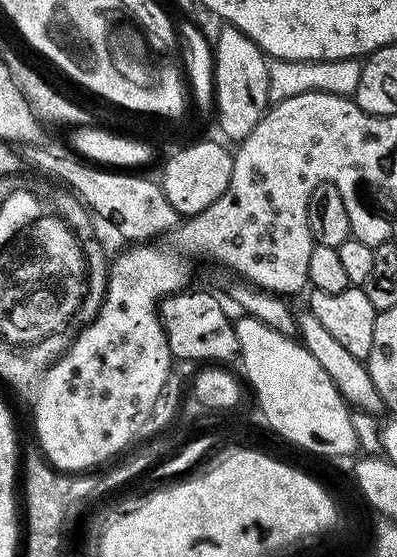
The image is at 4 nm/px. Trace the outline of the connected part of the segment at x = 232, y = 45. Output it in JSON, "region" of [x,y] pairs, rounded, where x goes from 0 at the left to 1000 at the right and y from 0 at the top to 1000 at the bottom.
{"region":[[[557,45],[534,83],[539,194],[557,237],[584,255],[615,251],[678,189],[675,108],[635,70],[584,45]]]}

